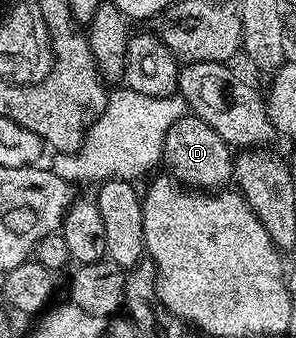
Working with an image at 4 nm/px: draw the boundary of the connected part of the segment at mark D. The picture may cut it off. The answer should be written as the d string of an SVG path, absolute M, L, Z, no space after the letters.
M191 112L180 117L170 126L166 139L163 140L162 162L177 182L193 189L221 189L234 176L234 154L231 147L218 136L214 128Z

